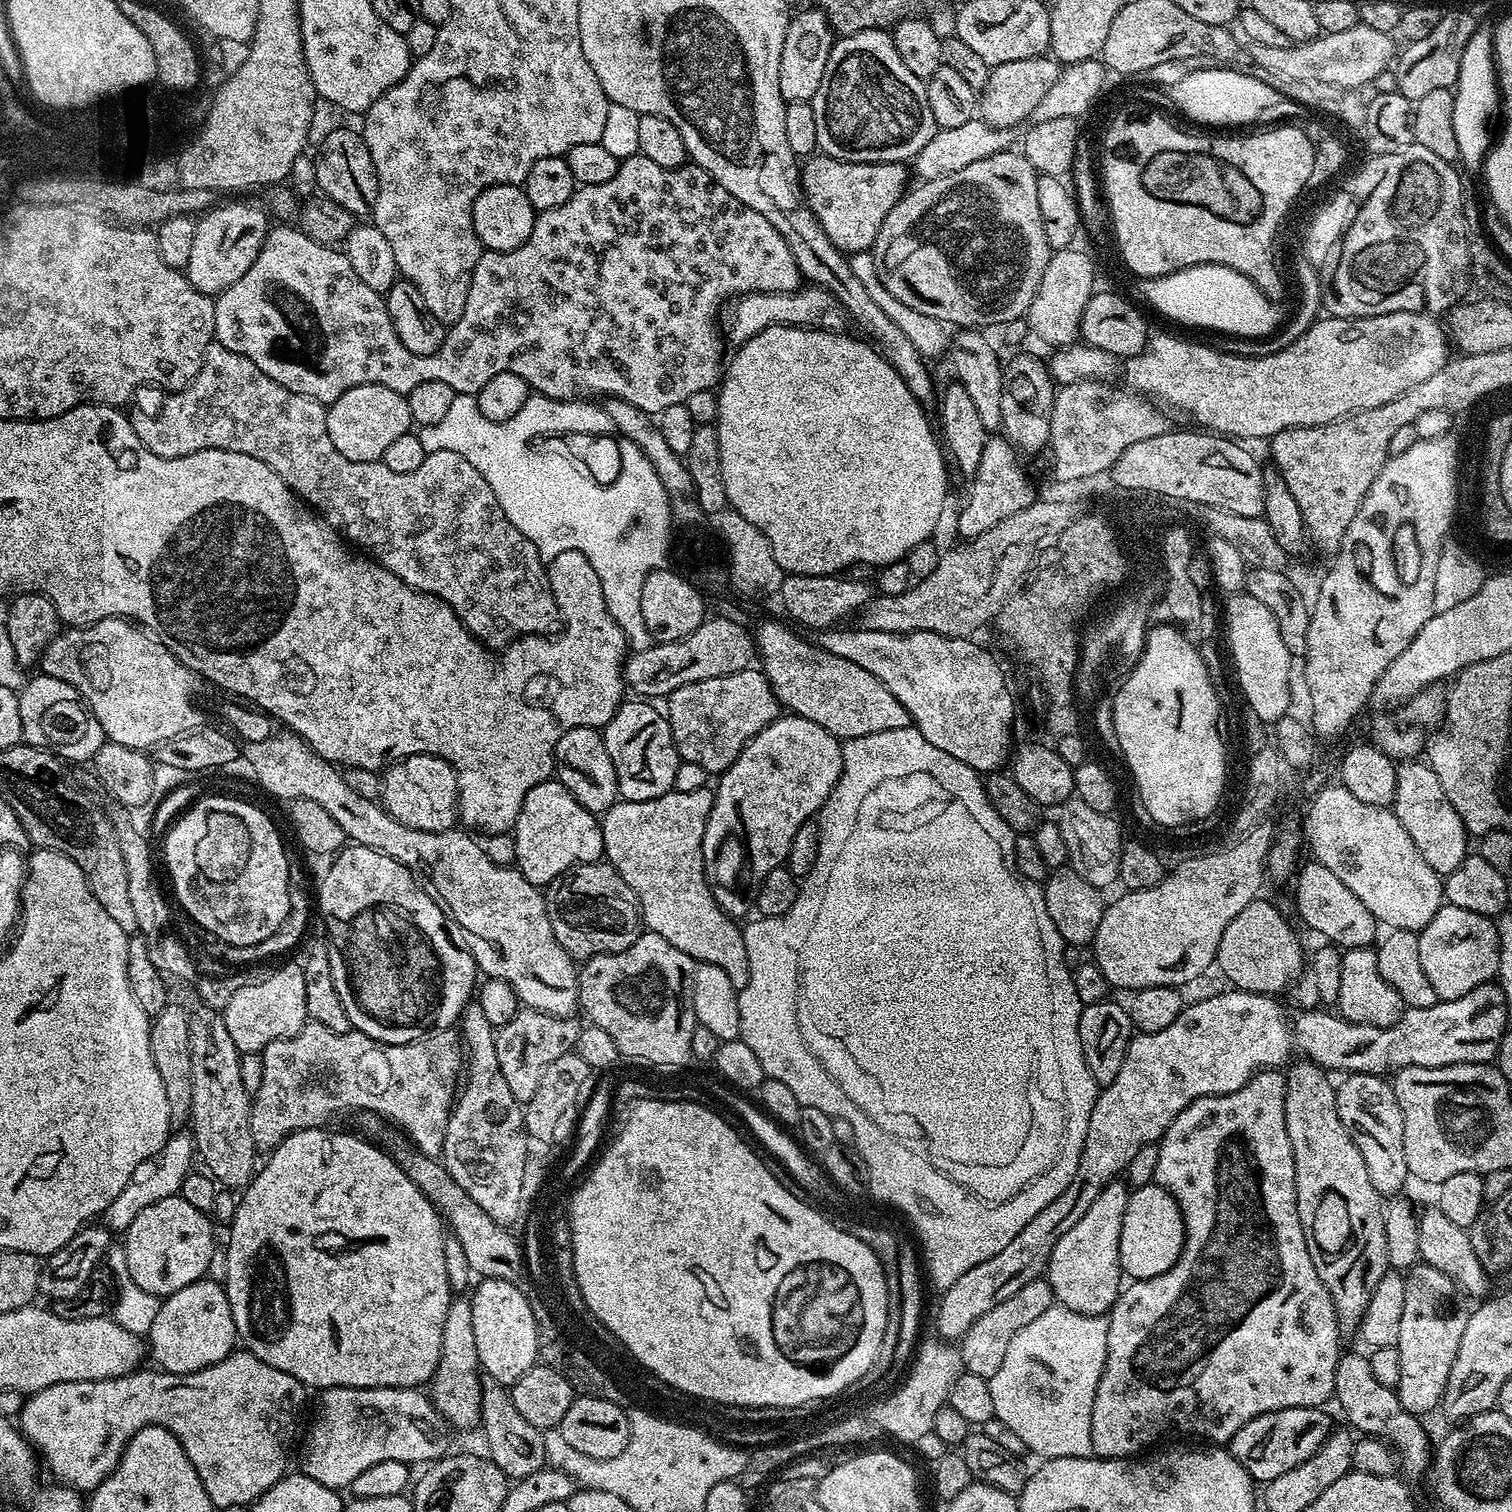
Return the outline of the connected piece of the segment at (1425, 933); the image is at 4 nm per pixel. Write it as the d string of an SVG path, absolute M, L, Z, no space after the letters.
M1450 903L1440 905L1438 914L1430 918L1426 927L1418 933L1418 955L1422 957L1422 970L1426 970L1426 978L1430 978L1430 986L1434 986L1440 1000L1461 1000L1470 990L1495 981L1500 971L1500 929L1497 921L1491 916L1474 914L1474 910L1462 910L1462 906Z

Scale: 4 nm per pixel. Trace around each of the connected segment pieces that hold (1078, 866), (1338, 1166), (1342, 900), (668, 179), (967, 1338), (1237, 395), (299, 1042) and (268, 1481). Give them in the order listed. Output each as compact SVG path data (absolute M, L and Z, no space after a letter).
M1073 798L1059 805L1058 823L1062 830L1062 838L1066 842L1068 864L1090 886L1106 890L1120 878L1120 859L1126 843L1126 836L1120 833L1120 824L1115 815L1093 810L1078 798Z
M1307 1058L1297 1059L1287 1069L1284 1077L1286 1134L1290 1134L1290 1146L1294 1154L1296 1205L1298 1218L1302 1222L1302 1234L1310 1250L1310 1262L1314 1262L1314 1270L1318 1270L1318 1278L1322 1278L1322 1286L1326 1286L1334 1302L1336 1319L1345 1329L1355 1329L1366 1314L1372 1291L1390 1270L1384 1225L1386 1204L1380 1192L1374 1190L1370 1174L1366 1174L1366 1162L1362 1162L1362 1154L1358 1154L1354 1138L1350 1138L1346 1126L1342 1126L1342 1118L1338 1118L1336 1090L1333 1081L1328 1081L1328 1076L1325 1069Z
M1309 862L1303 868L1304 865L1294 876L1294 881L1296 880L1294 908L1296 906L1300 911L1301 918L1318 935L1325 936L1328 939L1325 941L1331 942L1337 949L1369 947L1377 939L1378 922L1370 914L1370 910L1366 910L1366 906L1360 901L1358 894L1354 894L1354 890L1350 890L1350 886L1346 886L1346 882L1342 882L1342 878L1338 878L1338 874L1326 870L1326 866Z
M642 155L628 156L620 161L620 169L610 178L610 182L598 182L577 187L576 193L562 206L554 210L539 213L532 227L530 238L522 246L509 252L485 251L472 271L470 294L466 298L466 306L462 318L447 329L440 349L433 356L416 356L398 338L394 326L390 322L388 305L381 293L370 290L358 274L354 274L354 266L350 266L347 256L335 247L322 244L299 227L276 228L269 231L264 244L258 250L258 256L238 278L215 297L214 326L216 327L215 343L226 346L226 350L241 352L262 374L274 378L286 390L294 390L294 394L302 394L314 398L322 405L335 402L346 390L363 384L381 384L395 392L407 394L422 382L446 382L457 394L475 394L494 378L494 374L509 372L518 374L527 382L533 393L548 396L552 400L574 400L577 398L615 398L630 402L630 406L638 406L638 410L649 414L659 414L666 406L682 404L690 394L707 388L715 389L722 376L722 361L725 359L725 341L722 339L722 328L716 325L716 315L720 312L724 300L747 296L749 292L794 292L801 287L802 275L796 265L790 246L770 226L762 214L750 210L734 194L730 194L706 170L695 166L683 168L663 168L658 162L650 162L650 158Z
M1041 1278L1030 1282L1030 1286L1022 1286L1018 1294L1006 1298L1006 1302L998 1302L994 1310L986 1310L970 1330L966 1330L963 1340L959 1341L958 1349L961 1361L964 1364L964 1372L977 1375L985 1381L991 1380L994 1374L998 1374L998 1366L1002 1366L1002 1358L1006 1358L1006 1350L1010 1347L1010 1341L1014 1334L1022 1330L1022 1326L1030 1326L1038 1314L1046 1314L1046 1310L1053 1307L1054 1297L1052 1288L1047 1279Z
M1395 312L1394 314L1382 314L1381 316L1361 316L1354 320L1320 318L1309 326L1309 329L1292 345L1286 346L1285 349L1278 350L1269 356L1262 357L1233 355L1231 352L1221 350L1220 348L1219 350L1216 348L1207 348L1204 344L1195 344L1192 340L1183 340L1180 336L1153 335L1149 339L1147 346L1144 347L1143 352L1140 352L1136 356L1129 356L1123 361L1124 380L1129 384L1125 385L1133 393L1143 394L1145 397L1151 398L1161 405L1169 404L1170 407L1177 408L1180 412L1185 412L1190 419L1197 420L1200 423L1197 425L1201 429L1211 429L1213 433L1223 434L1229 438L1243 438L1245 441L1260 440L1263 436L1271 438L1287 428L1309 428L1310 426L1318 426L1319 424L1329 424L1331 420L1340 420L1343 416L1350 415L1351 412L1360 412L1363 408L1382 406L1386 402L1398 398L1398 394L1410 390L1410 386L1418 386L1418 382L1426 382L1426 378L1430 378L1430 374L1442 370L1442 366L1448 363L1450 359L1450 353L1448 353L1450 340L1446 335L1445 325L1441 321L1439 324L1436 320L1439 319L1427 312Z
M309 1022L291 1038L270 1042L262 1055L262 1086L258 1086L252 1096L250 1114L253 1145L275 1146L291 1132L298 1132L301 1128L319 1128L328 1122L324 1120L339 1112L364 1112L391 1122L422 1154L439 1157L443 1153L446 1126L466 1064L459 1031L433 1030L409 1044L387 1044L355 1030L335 1032Z
M247 1350L233 1351L232 1355L226 1357L222 1362L218 1362L209 1368L203 1368L190 1374L175 1376L172 1372L155 1370L156 1372L144 1372L137 1370L129 1372L126 1376L115 1376L109 1380L79 1380L78 1382L62 1382L49 1388L43 1388L41 1392L33 1392L23 1401L18 1415L18 1427L21 1434L28 1439L28 1443L42 1457L42 1464L53 1472L55 1479L61 1484L67 1484L70 1488L77 1490L91 1490L97 1488L109 1474L116 1468L116 1463L120 1461L120 1455L124 1453L124 1448L128 1444L128 1439L138 1430L142 1430L151 1424L157 1424L159 1428L170 1430L178 1438L178 1442L186 1450L194 1470L198 1470L198 1478L202 1478L202 1486L210 1498L210 1502L217 1509L236 1508L239 1504L251 1505L260 1499L264 1492L270 1491L279 1480L283 1480L289 1471L288 1459L292 1456L292 1439L296 1436L296 1423L300 1420L300 1411L304 1408L305 1385L299 1380L295 1380L290 1374L282 1370L274 1370L266 1362L262 1362L255 1354Z

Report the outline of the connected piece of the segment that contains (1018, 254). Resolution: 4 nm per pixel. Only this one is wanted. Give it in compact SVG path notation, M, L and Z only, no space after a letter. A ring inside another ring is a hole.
M1009 150L970 162L970 166L955 171L954 175L960 176L960 180L980 180L980 184L984 184L980 192L988 192L988 196L973 196L974 209L988 208L990 216L1000 216L1000 220L996 220L996 232L1004 232L1004 228L1012 224L1012 236L1016 236L1016 240L996 240L996 232L992 232L992 264L984 264L984 272L976 276L976 288L972 288L970 279L961 269L959 272L952 260L942 258L945 253L942 246L926 246L913 252L901 269L895 273L886 272L885 284L904 305L945 325L1003 326L1027 313L1054 251L1046 242L1046 230L1042 230L1042 210L1038 210L1038 173L1019 151ZM992 208L996 208L996 212L992 212ZM920 292L928 298L920 298Z

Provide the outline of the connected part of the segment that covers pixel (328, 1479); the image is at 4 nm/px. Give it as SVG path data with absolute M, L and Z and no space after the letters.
M414 1388L323 1389L319 1393L320 1413L304 1444L299 1471L322 1486L344 1490L362 1470L370 1470L378 1462L393 1460L415 1466L441 1459L449 1451L450 1425L422 1393Z

